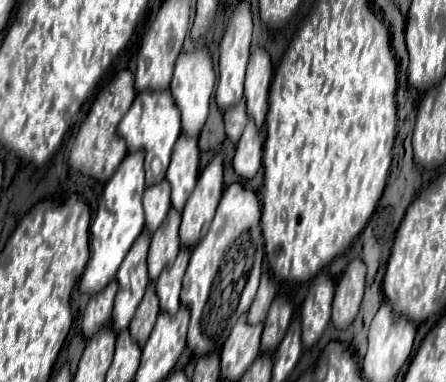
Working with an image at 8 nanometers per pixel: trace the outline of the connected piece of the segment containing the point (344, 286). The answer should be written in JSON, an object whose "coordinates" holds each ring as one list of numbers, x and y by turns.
{"coordinates":[[353,259,337,283,335,301,333,301,333,325,337,329,347,329,363,301,365,293,365,265,359,259]]}

